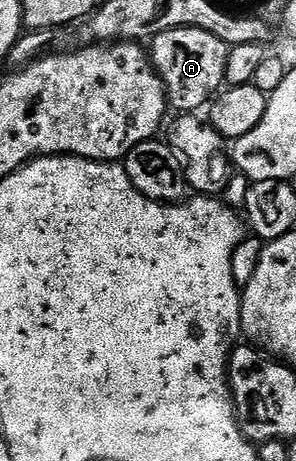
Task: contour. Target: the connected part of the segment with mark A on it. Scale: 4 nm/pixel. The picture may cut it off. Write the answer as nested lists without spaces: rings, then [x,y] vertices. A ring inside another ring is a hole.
[[[175,29],[152,38],[152,66],[166,87],[169,106],[177,114],[195,114],[221,92],[225,84],[228,50],[229,46],[222,39],[201,29]]]

